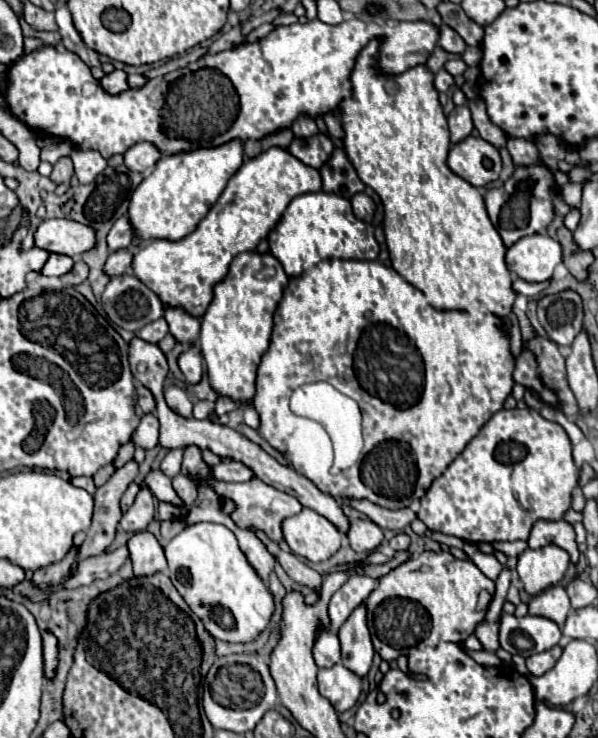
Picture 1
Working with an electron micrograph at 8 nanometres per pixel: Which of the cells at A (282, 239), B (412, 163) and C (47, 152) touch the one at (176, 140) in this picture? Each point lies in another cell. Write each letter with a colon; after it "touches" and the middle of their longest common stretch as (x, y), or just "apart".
A: apart
B: touches (376, 67)
C: touches (69, 141)

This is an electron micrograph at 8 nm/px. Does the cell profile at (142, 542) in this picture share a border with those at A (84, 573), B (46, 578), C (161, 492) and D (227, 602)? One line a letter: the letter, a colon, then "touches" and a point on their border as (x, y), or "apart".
A: touches (127, 551)
B: apart
C: apart
D: touches (165, 557)

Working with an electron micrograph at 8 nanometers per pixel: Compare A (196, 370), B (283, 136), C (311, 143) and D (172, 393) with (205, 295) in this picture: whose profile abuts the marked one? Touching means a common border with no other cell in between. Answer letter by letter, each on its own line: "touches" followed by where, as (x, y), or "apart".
A: apart
B: touches (276, 146)
C: touches (301, 161)
D: apart

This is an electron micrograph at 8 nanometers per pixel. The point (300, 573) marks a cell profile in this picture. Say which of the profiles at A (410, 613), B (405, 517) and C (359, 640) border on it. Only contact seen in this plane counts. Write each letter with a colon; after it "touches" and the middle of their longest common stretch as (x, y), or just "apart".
A: apart
B: apart
C: apart

